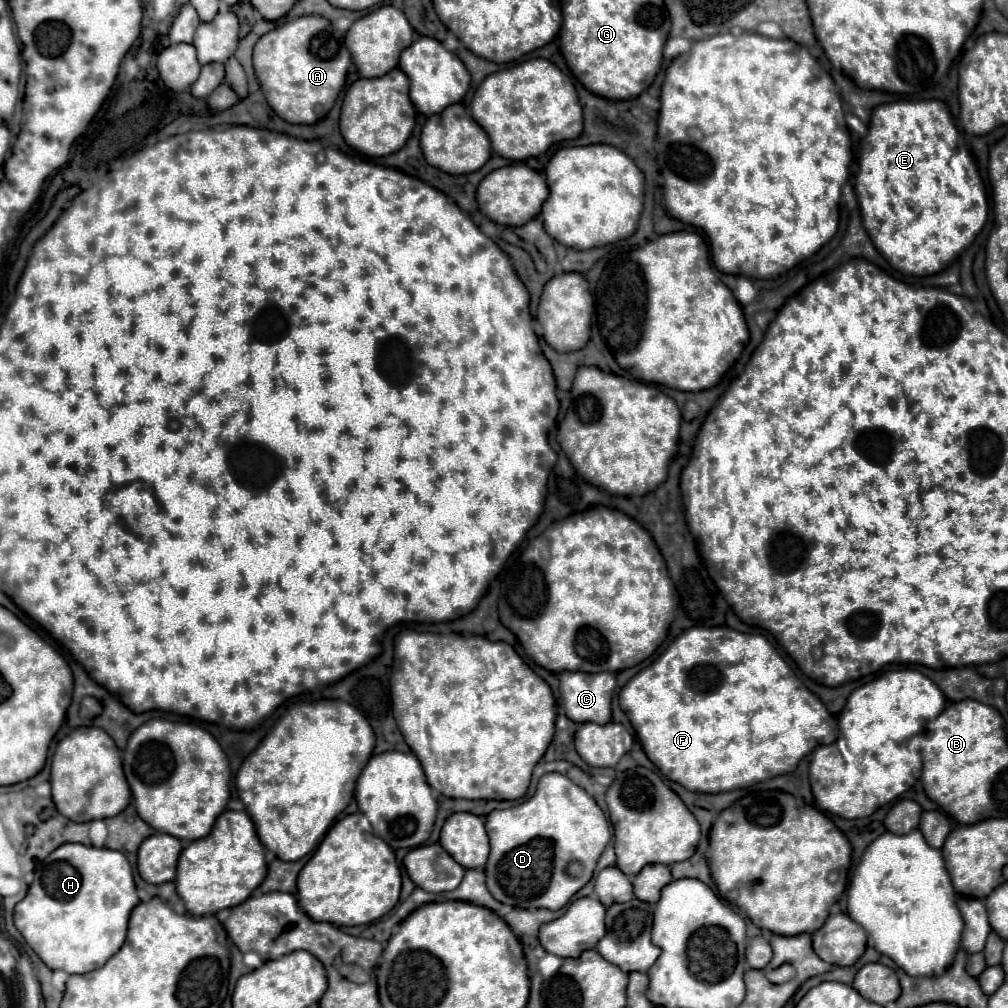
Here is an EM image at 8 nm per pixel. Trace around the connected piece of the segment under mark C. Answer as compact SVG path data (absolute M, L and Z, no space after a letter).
M560 672L558 680L562 706L570 720L594 720L596 724L610 722L612 692L616 686L616 676L612 672Z

